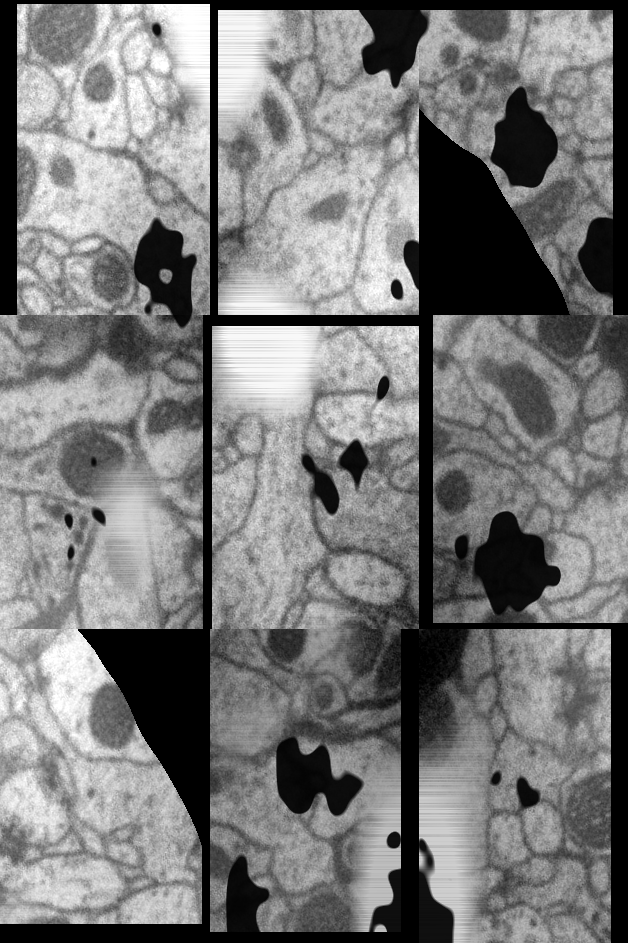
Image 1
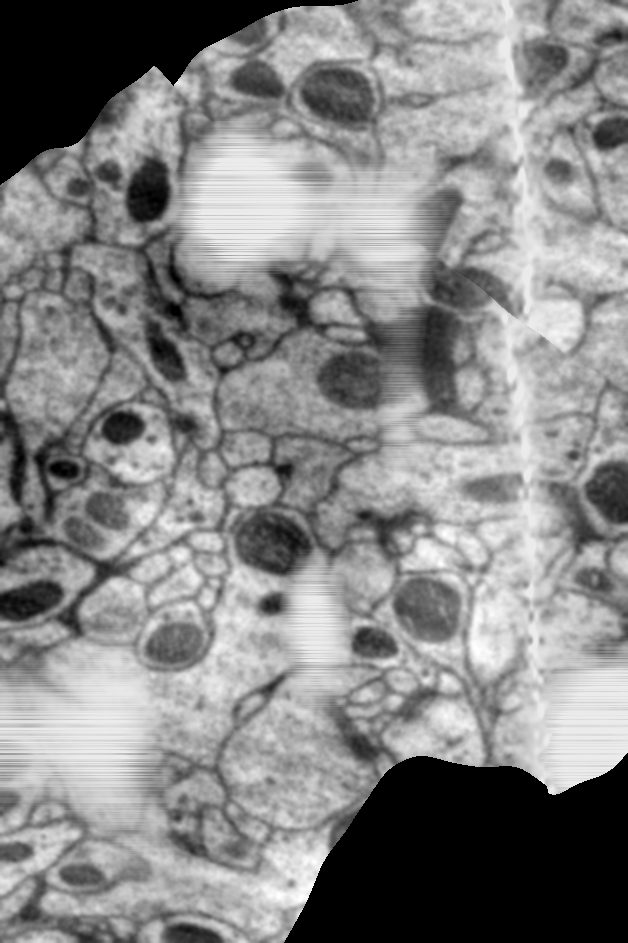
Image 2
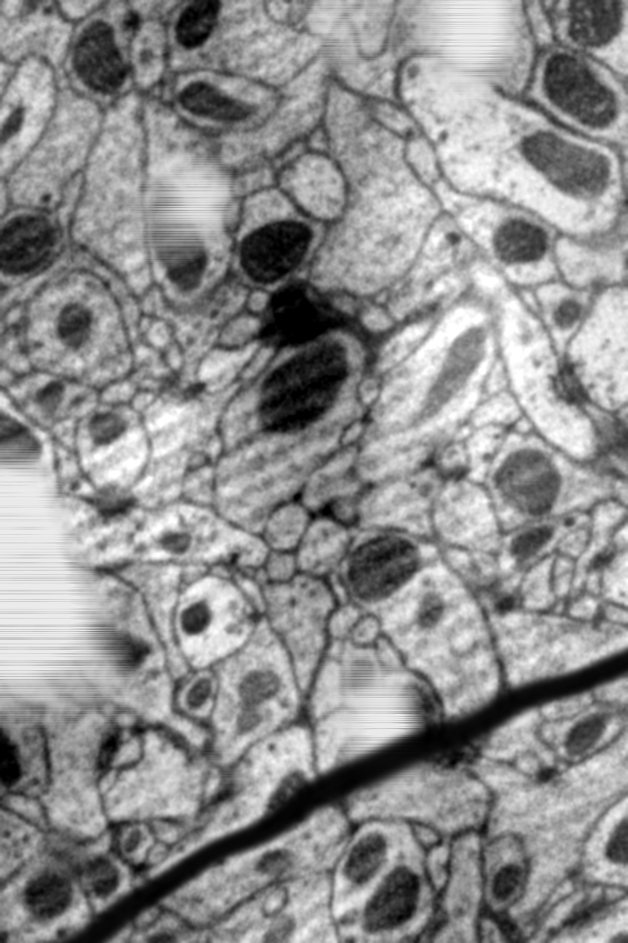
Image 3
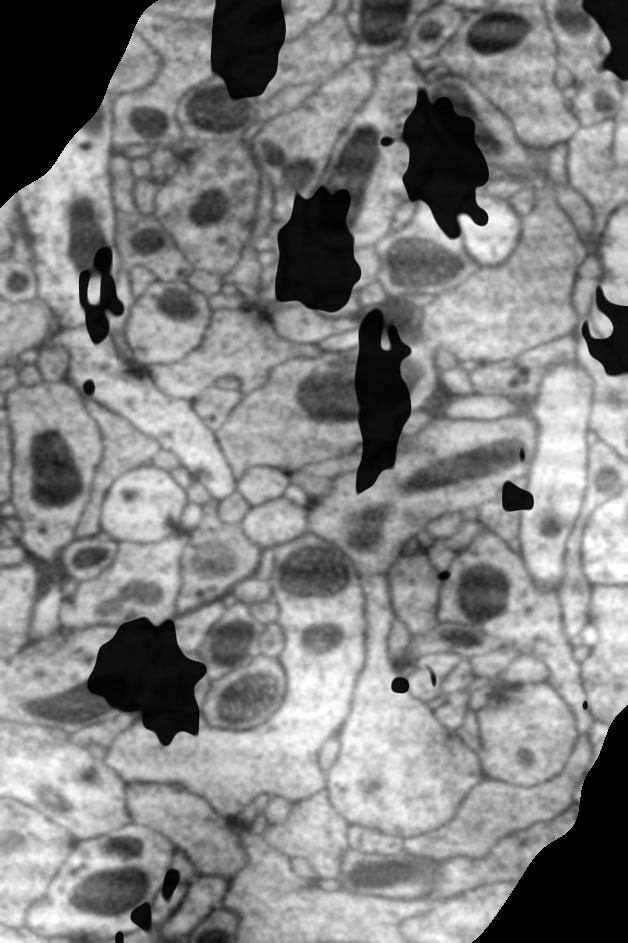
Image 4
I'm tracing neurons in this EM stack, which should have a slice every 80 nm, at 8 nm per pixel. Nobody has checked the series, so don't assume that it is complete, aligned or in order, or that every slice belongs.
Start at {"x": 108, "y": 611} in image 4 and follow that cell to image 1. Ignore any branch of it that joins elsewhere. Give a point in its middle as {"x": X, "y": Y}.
{"x": 379, "y": 660}

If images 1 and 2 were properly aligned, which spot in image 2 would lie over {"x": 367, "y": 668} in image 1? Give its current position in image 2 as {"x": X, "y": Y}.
{"x": 88, "y": 512}

